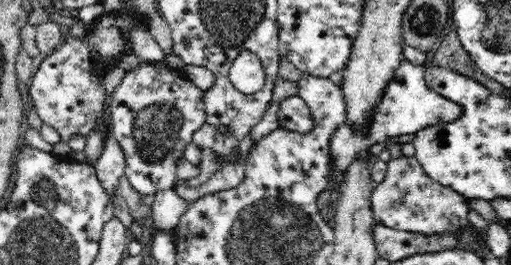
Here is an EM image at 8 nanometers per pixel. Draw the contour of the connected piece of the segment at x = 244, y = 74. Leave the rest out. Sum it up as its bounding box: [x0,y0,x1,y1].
[229,50,265,94]

